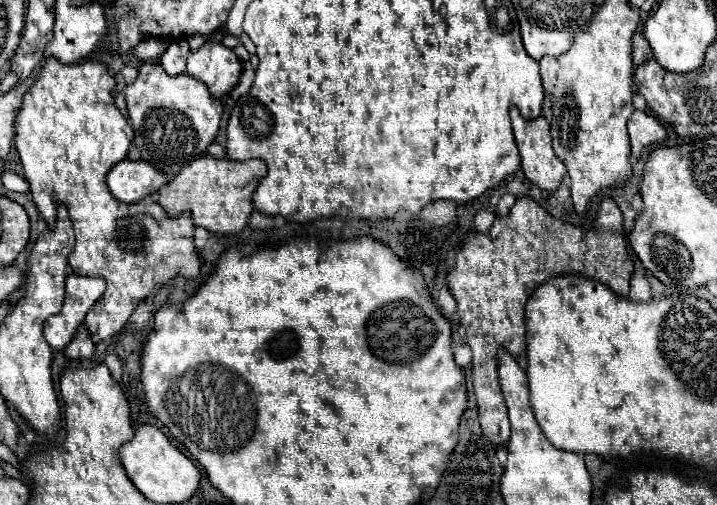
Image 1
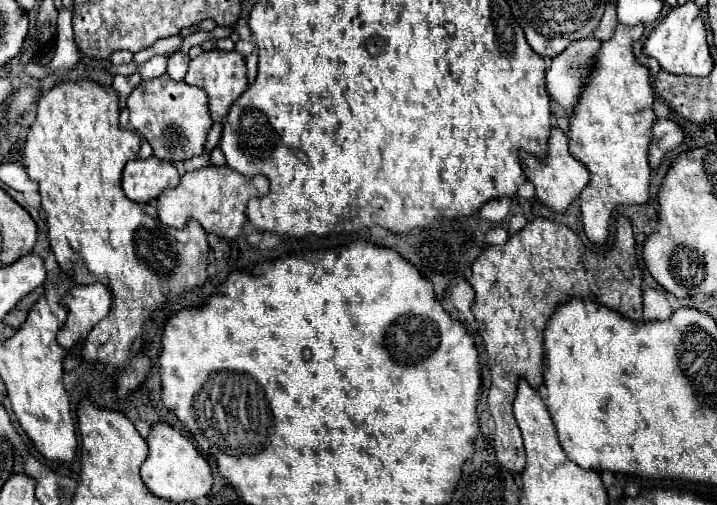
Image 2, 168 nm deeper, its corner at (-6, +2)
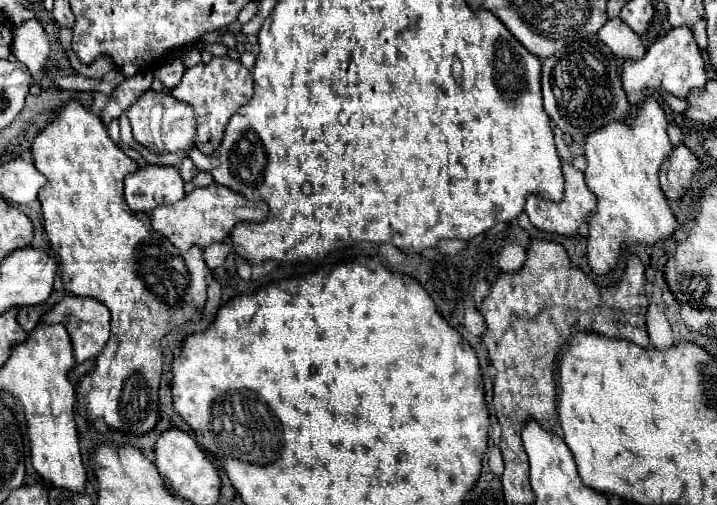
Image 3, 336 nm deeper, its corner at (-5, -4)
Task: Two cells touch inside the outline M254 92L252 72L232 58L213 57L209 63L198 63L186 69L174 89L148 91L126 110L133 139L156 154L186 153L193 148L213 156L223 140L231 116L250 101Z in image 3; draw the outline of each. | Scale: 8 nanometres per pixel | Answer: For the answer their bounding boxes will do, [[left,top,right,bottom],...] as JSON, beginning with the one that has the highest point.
[[170,56,254,156],[126,90,197,154]]

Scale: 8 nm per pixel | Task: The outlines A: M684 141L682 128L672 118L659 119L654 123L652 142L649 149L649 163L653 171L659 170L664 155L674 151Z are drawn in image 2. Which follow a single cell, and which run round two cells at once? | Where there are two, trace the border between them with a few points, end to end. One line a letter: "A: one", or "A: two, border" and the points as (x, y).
A: one

